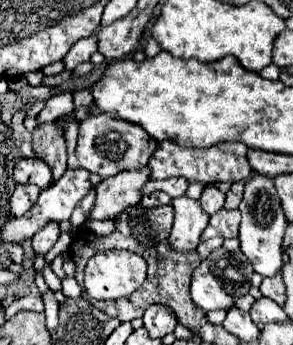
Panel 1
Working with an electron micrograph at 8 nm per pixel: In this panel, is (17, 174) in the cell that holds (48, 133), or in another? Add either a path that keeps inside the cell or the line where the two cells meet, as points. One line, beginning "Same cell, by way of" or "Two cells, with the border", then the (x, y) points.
Two cells, with the border (35, 156), (37, 158), (42, 159), (42, 161), (45, 161), (46, 165), (50, 167), (54, 181)

